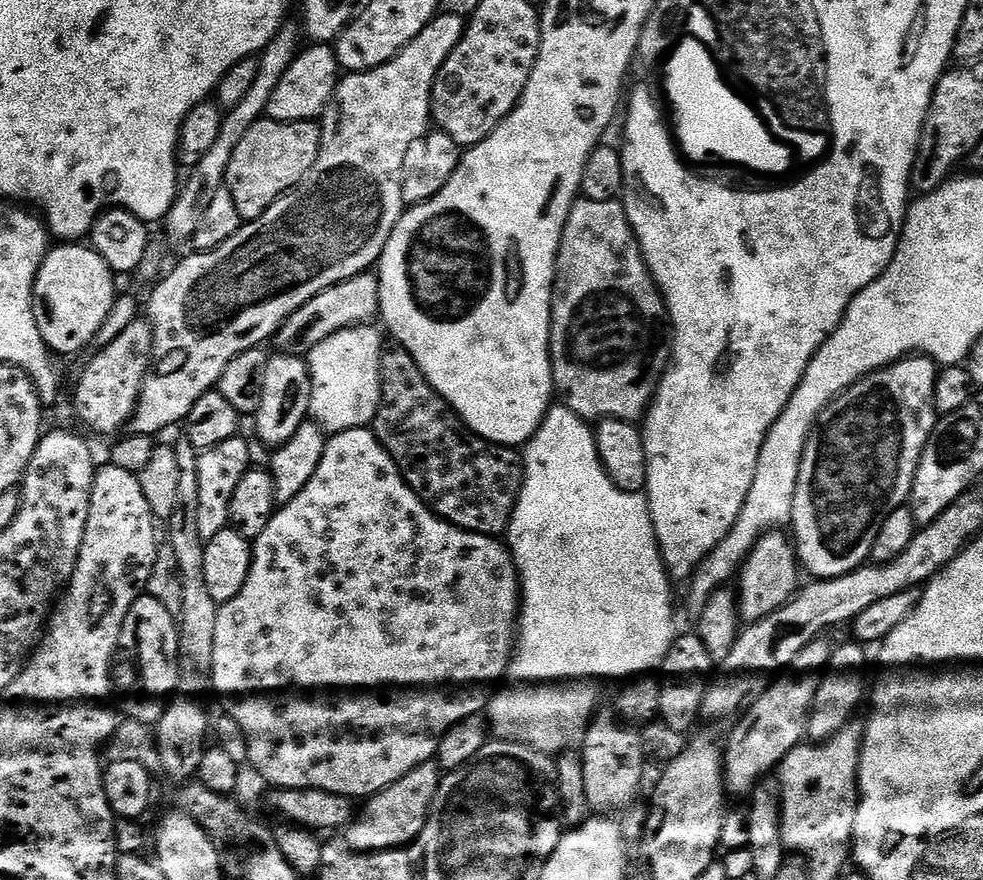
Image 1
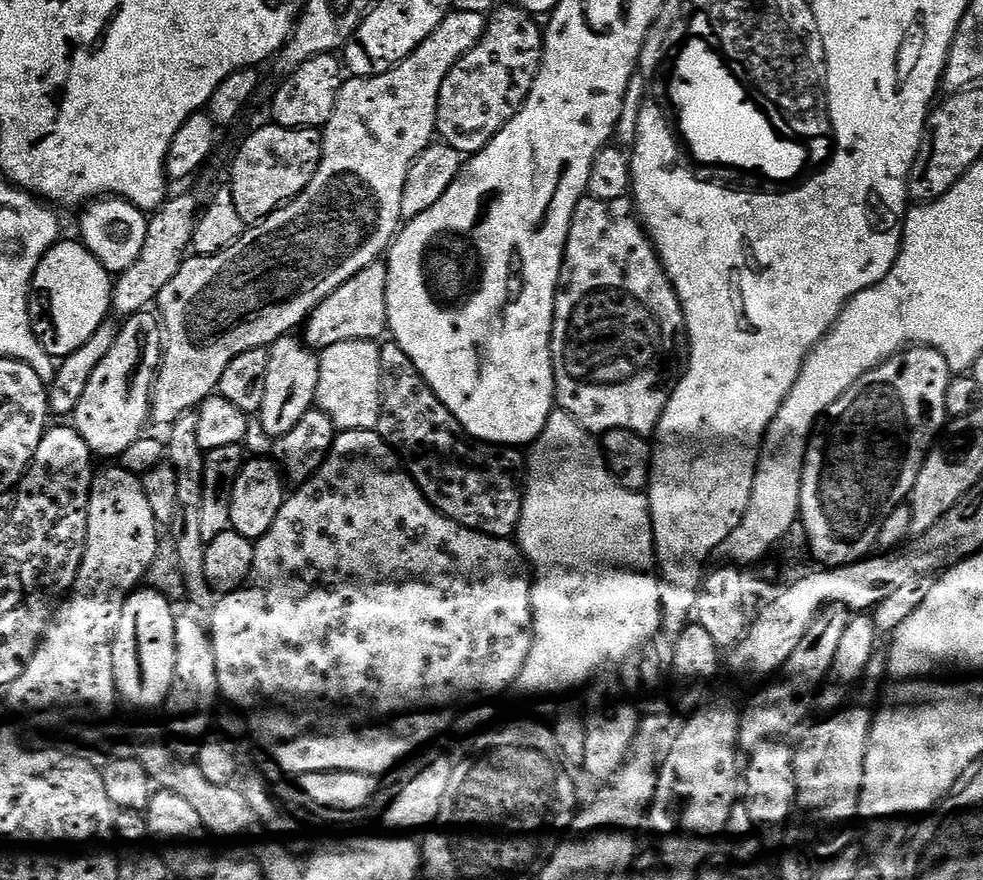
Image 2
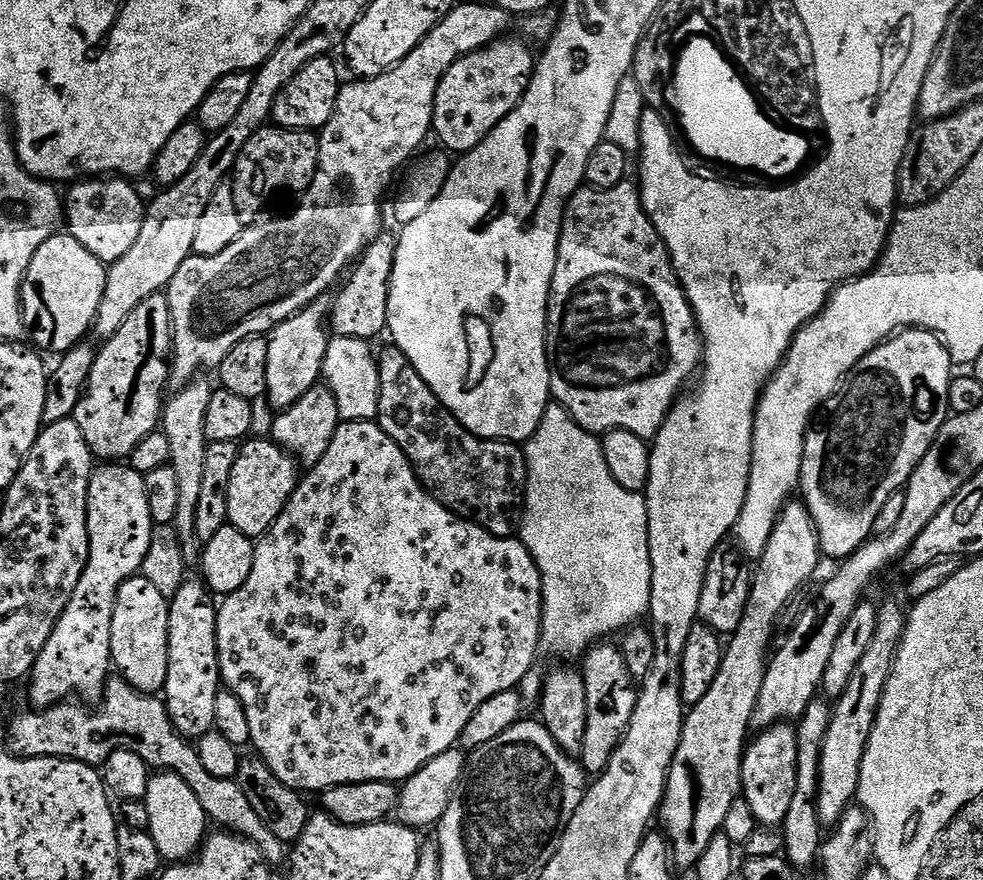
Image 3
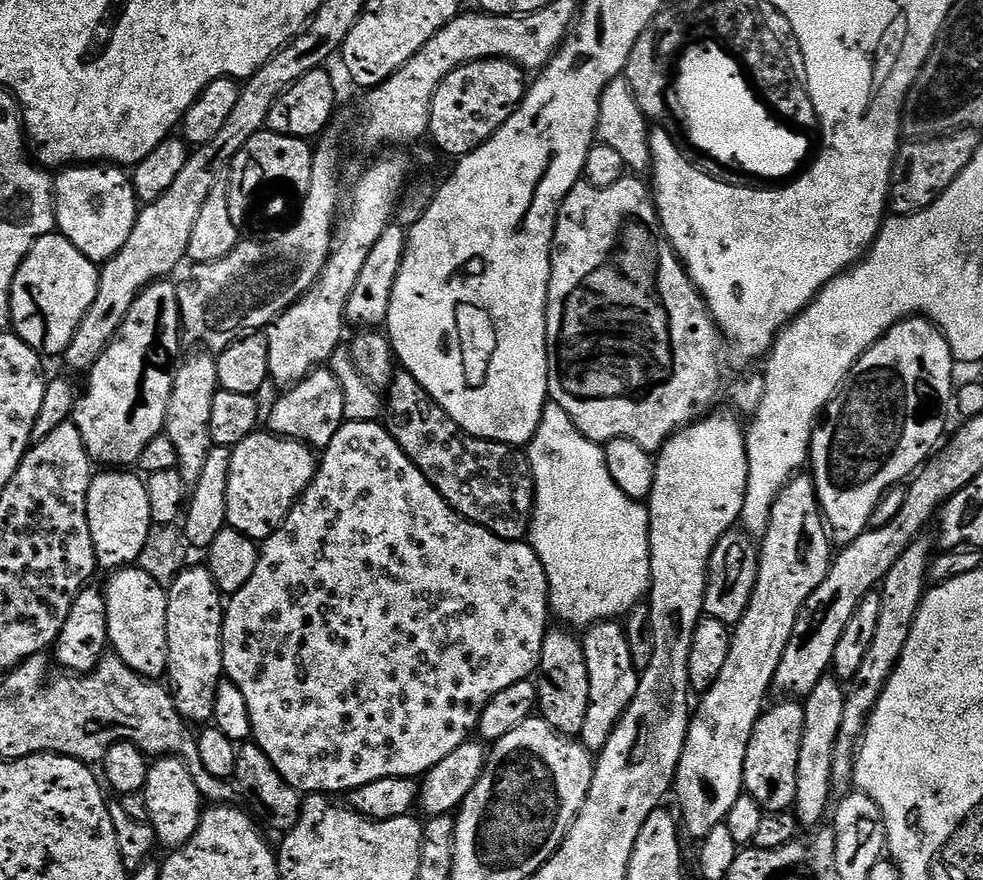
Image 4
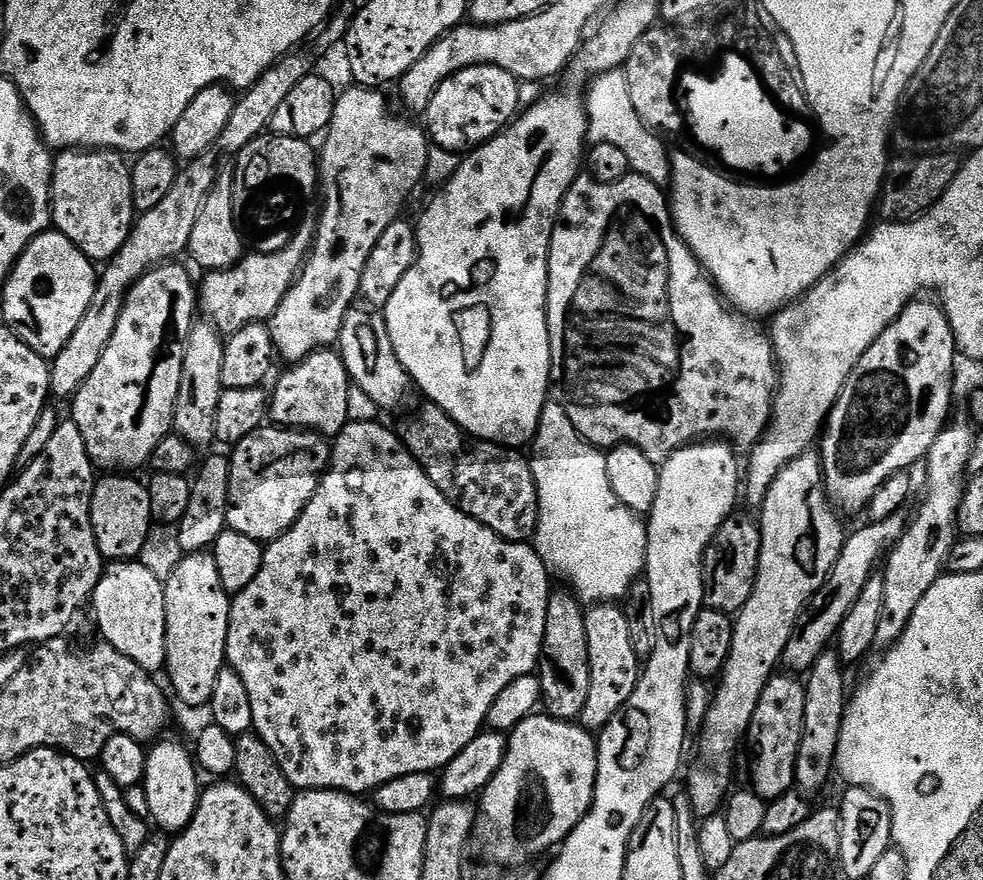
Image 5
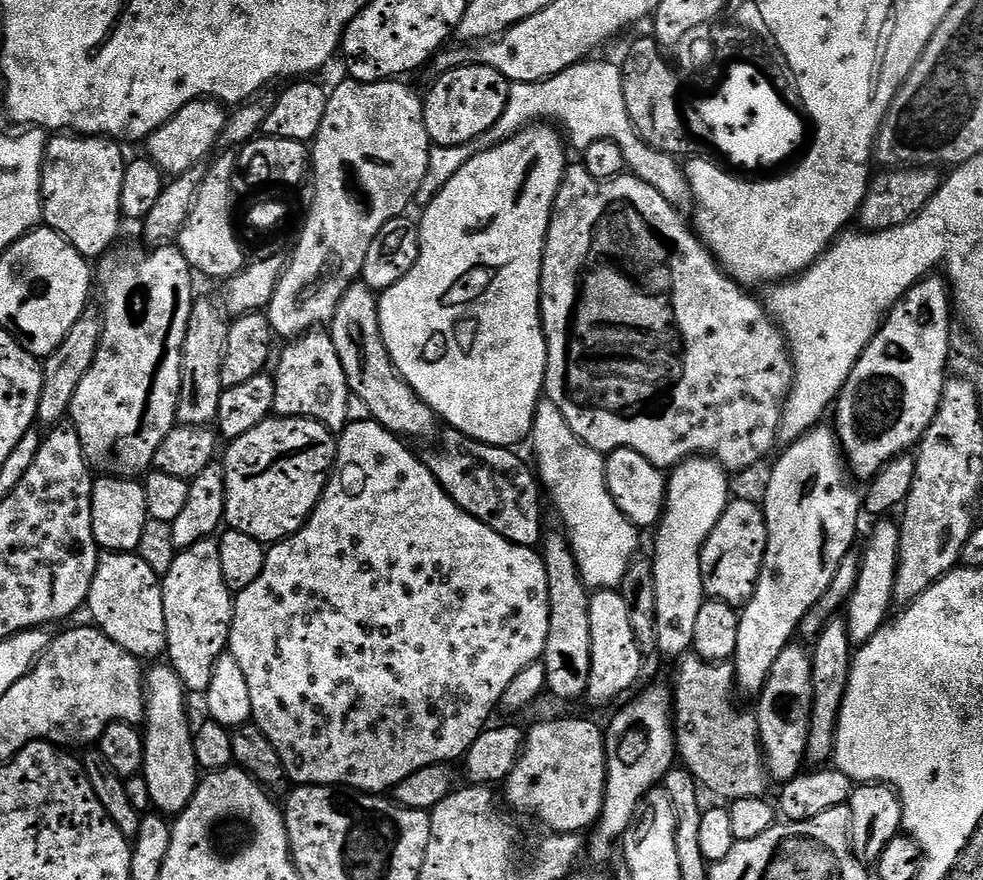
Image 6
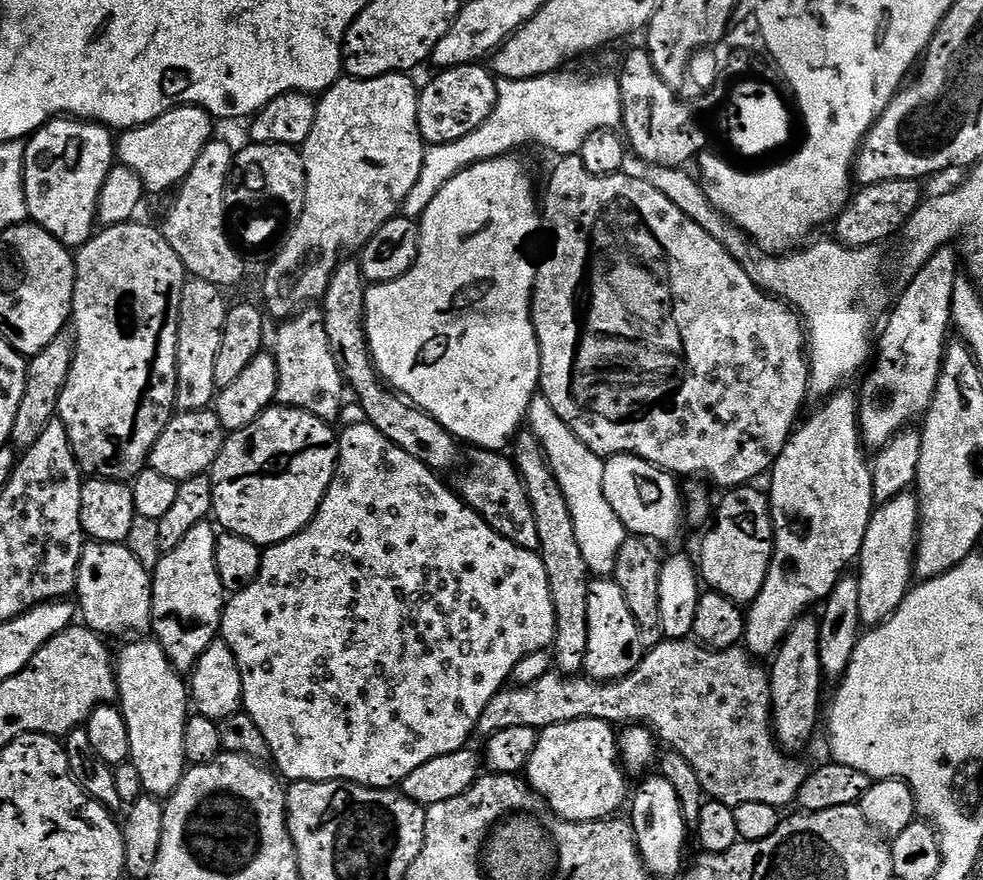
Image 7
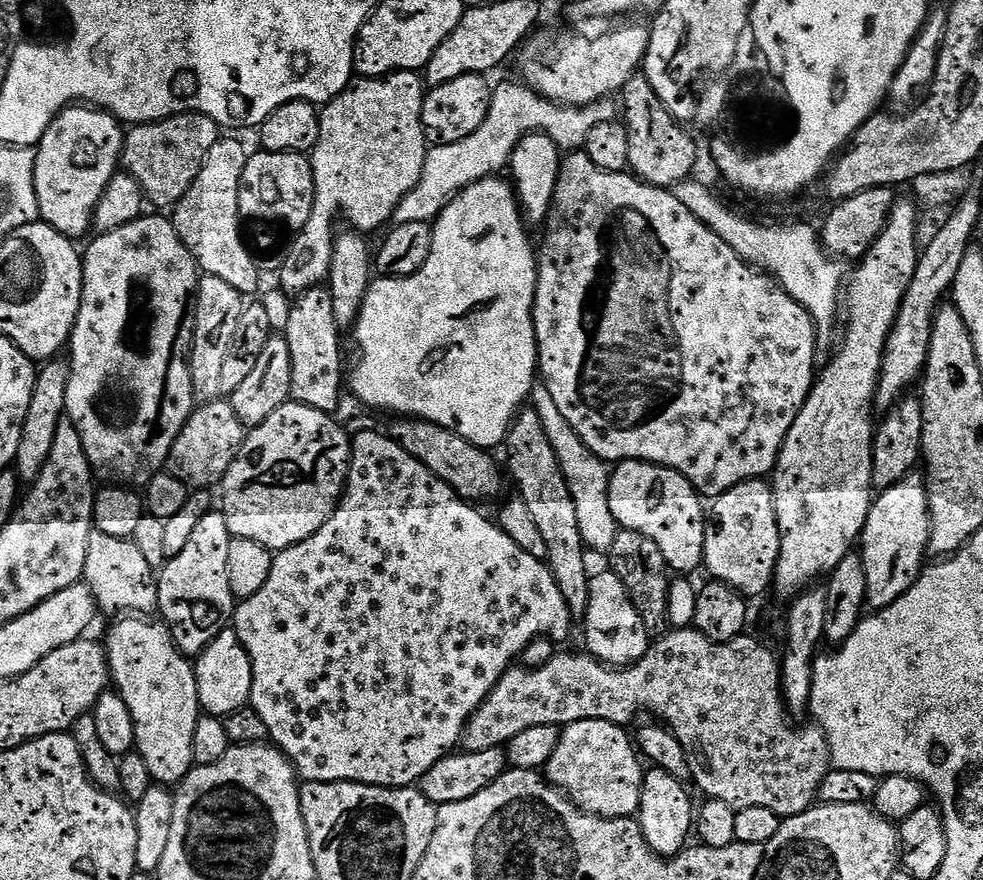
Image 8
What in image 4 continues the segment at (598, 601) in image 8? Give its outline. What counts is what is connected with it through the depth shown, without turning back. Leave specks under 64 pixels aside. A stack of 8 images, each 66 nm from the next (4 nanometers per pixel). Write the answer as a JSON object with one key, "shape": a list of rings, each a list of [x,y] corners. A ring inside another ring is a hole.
{"shape":[[[601,620],[583,633],[586,668],[589,671],[590,698],[586,711],[586,722],[578,737],[581,744],[593,754],[599,754],[610,742],[616,723],[630,706],[640,685],[640,672],[630,658],[628,634],[623,623],[616,620]]]}

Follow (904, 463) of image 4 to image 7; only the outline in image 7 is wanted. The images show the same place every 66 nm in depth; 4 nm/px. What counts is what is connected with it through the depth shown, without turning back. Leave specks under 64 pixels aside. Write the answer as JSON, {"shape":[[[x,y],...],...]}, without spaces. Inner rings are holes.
{"shape":[[[945,246],[936,251],[911,277],[888,316],[880,345],[874,348],[876,365],[858,387],[860,438],[869,449],[883,448],[905,425],[919,421],[928,411],[936,393],[948,332],[950,336],[952,299],[958,279],[956,264],[958,268],[955,247]]]}

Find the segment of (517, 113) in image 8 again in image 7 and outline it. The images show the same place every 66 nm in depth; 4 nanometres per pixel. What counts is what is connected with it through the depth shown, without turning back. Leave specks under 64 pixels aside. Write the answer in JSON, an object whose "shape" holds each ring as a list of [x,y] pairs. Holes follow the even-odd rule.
{"shape":[[[568,71],[525,80],[500,80],[496,86],[498,102],[478,130],[466,134],[466,138],[458,138],[458,142],[433,144],[425,151],[422,174],[408,195],[403,211],[412,218],[423,216],[438,190],[472,164],[507,156],[527,144],[541,144],[556,152],[557,157],[575,156],[582,150],[582,142],[596,130],[619,129],[624,122],[619,79],[615,75],[575,76]]]}

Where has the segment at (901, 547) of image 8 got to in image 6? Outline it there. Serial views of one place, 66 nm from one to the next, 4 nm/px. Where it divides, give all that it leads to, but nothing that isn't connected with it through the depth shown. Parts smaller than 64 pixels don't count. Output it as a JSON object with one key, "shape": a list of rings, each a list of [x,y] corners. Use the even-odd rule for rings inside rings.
{"shape":[[[884,518],[872,532],[864,552],[860,556],[858,582],[852,591],[852,597],[846,605],[846,619],[850,642],[859,646],[870,642],[878,630],[889,623],[888,611],[894,608],[892,595],[894,594],[894,578],[898,570],[898,546],[900,545],[900,526],[895,519]]]}

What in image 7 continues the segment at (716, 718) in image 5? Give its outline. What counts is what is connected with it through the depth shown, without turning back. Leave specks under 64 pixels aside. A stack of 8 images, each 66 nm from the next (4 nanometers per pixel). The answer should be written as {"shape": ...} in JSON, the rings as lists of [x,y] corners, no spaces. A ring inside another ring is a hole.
{"shape":[[[837,391],[835,394],[829,395],[823,401],[824,404],[808,421],[801,423],[799,427],[793,431],[792,436],[786,442],[786,446],[782,450],[782,454],[776,459],[775,464],[770,469],[770,477],[772,476],[772,492],[770,491],[770,503],[772,505],[772,557],[770,558],[770,566],[766,574],[766,582],[762,582],[762,590],[758,594],[758,598],[754,598],[754,602],[747,609],[746,619],[744,621],[744,639],[743,647],[747,649],[753,657],[765,658],[771,657],[776,649],[786,638],[786,634],[790,630],[790,626],[794,626],[794,622],[799,620],[801,616],[809,611],[808,608],[812,603],[823,602],[828,599],[829,594],[834,590],[834,586],[840,581],[841,576],[845,575],[848,563],[855,561],[859,557],[862,550],[862,538],[866,538],[866,526],[870,522],[874,511],[874,501],[872,498],[872,470],[869,461],[864,460],[865,445],[860,438],[860,417],[858,415],[858,396],[855,391],[844,392]]]}

